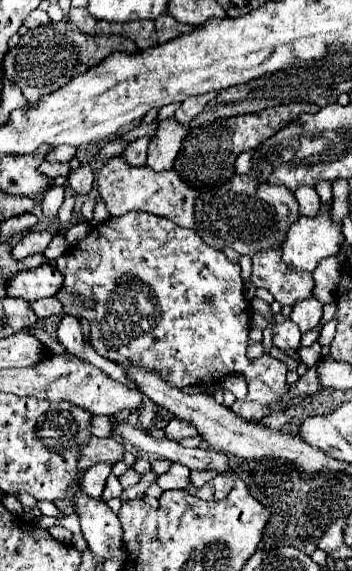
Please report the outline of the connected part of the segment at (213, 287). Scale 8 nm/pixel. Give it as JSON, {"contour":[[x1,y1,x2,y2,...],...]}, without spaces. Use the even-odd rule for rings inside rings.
{"contour":[[145,211,109,217,107,221,95,225,83,241,75,243,71,249,67,249,67,253,55,259,55,263,65,277,55,297,61,301,65,313,89,321,89,341,99,355,117,363,133,361,141,367,155,369,175,387,213,385,225,375,239,373,247,381,249,395,243,401,235,401,233,411,249,421,261,421,263,417,281,411,277,409,281,401,285,401,285,409,289,409,307,399,307,395,289,397,291,385,285,381,287,365,283,361,271,355,261,355,259,359,251,361,245,355,251,315,249,301,243,293,241,267,227,261,221,251,205,245,191,229,183,229,165,217,157,217],[75,291,83,299,91,299,95,305,85,307,83,301,75,301]]}

